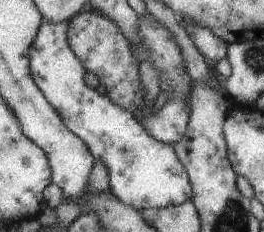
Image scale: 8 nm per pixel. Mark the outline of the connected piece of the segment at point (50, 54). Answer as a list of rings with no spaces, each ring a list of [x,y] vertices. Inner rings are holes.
[[[42,19],[28,53],[32,76],[64,124],[87,146],[94,159],[106,167],[110,193],[139,211],[178,206],[191,200],[188,173],[173,145],[158,142],[130,111],[121,109],[105,94],[99,95],[85,85],[87,71],[69,47],[66,29],[66,22],[52,24]]]

